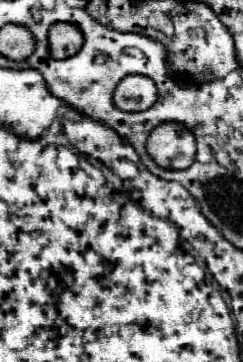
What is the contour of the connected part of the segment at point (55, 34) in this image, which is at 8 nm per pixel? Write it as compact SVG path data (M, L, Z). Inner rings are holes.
M57 22L49 28L49 52L53 58L63 60L77 54L83 46L83 34L79 26L69 22Z

